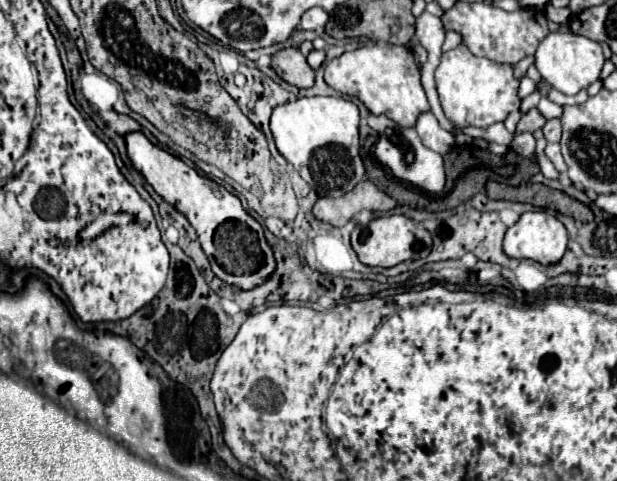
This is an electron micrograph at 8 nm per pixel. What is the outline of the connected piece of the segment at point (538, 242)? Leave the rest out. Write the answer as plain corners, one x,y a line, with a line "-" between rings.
524,212
520,216
520,220
508,228
506,236
504,236
504,252
510,258
518,258
518,260
534,260
542,266
548,264
556,264
562,260
564,252
566,252
566,244
568,244
568,232
564,228
564,224
554,218
548,212

